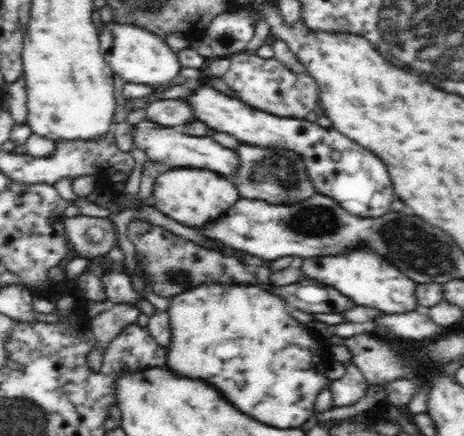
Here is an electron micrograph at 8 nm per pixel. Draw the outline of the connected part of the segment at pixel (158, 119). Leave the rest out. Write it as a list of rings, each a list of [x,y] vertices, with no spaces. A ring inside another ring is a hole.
[[[159,99],[145,108],[146,117],[158,125],[172,125],[181,129],[196,122],[192,107],[180,99]]]

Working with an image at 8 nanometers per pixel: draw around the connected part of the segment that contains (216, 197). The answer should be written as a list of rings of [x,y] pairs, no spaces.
[[[176,166],[158,175],[150,198],[153,206],[162,214],[184,226],[196,228],[196,225],[205,225],[209,221],[214,221],[216,216],[224,212],[224,208],[230,208],[238,200],[238,192],[230,178],[212,172],[212,169]]]

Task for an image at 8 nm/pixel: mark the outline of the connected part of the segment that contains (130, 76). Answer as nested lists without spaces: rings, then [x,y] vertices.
[[[108,22],[99,32],[100,52],[112,70],[127,83],[150,85],[153,90],[169,83],[182,67],[177,54],[167,46],[163,37],[143,26]]]

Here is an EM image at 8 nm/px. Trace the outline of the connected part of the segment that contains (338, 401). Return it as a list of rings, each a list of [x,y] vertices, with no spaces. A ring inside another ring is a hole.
[[[354,362],[346,363],[344,366],[346,366],[344,378],[338,380],[342,386],[340,384],[330,386],[334,406],[350,406],[361,400],[366,394],[366,386],[368,386],[368,382],[364,380],[365,376],[362,376],[362,372],[354,366]]]

